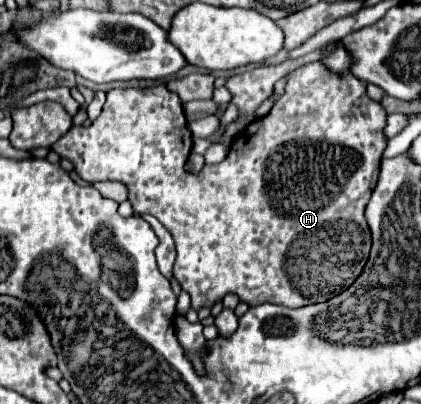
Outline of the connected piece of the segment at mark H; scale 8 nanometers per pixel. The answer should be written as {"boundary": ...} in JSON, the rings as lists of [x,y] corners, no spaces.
{"boundary":[[[313,62],[305,64],[287,76],[285,84],[285,94],[275,102],[271,112],[257,122],[249,122],[239,134],[235,134],[229,154],[225,156],[223,162],[219,164],[205,164],[205,168],[199,174],[187,174],[183,170],[189,154],[191,154],[191,132],[187,128],[183,104],[177,94],[167,90],[165,84],[157,84],[151,88],[113,88],[107,92],[107,102],[103,106],[103,112],[91,122],[91,126],[73,126],[65,136],[61,136],[53,150],[61,158],[69,158],[75,164],[77,174],[83,180],[89,182],[99,182],[99,180],[119,180],[129,188],[129,202],[133,204],[133,210],[137,214],[151,214],[155,216],[173,236],[175,248],[177,248],[177,260],[173,266],[173,276],[179,280],[181,288],[189,292],[191,296],[191,308],[199,312],[201,308],[211,308],[215,302],[223,300],[227,294],[237,294],[241,302],[249,306],[259,306],[265,302],[271,304],[281,304],[287,308],[299,308],[299,306],[309,306],[317,302],[327,302],[329,298],[341,294],[347,290],[361,274],[369,250],[371,250],[371,230],[369,224],[365,224],[365,206],[371,198],[373,188],[377,186],[379,178],[379,164],[381,156],[387,146],[387,138],[383,134],[385,128],[385,110],[379,102],[369,100],[367,96],[367,84],[355,78],[349,72],[343,74],[333,74],[323,62]]]}

